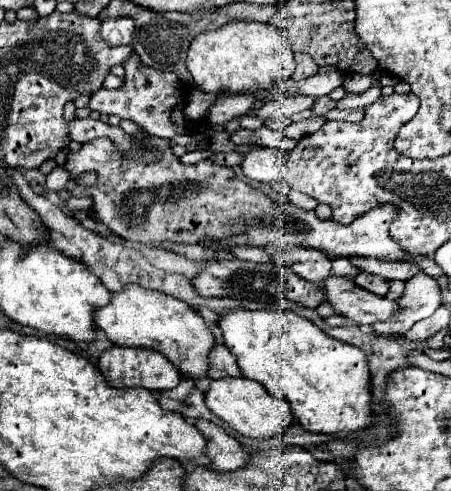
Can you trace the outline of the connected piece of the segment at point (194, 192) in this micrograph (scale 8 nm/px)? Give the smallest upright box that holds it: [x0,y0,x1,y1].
[66,129,404,259]

